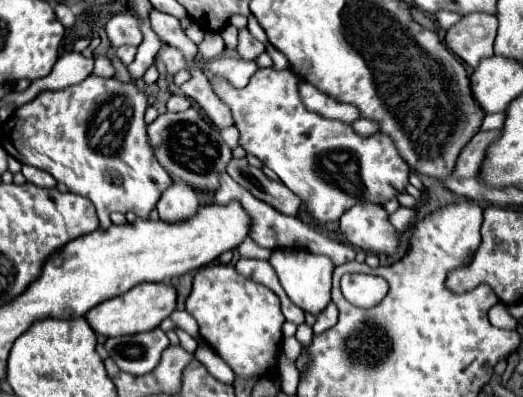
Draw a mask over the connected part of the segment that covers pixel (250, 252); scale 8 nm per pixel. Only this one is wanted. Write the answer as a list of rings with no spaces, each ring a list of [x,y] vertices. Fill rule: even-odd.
[[[246,237],[240,245],[238,245],[238,251],[240,251],[240,257],[246,257],[246,259],[268,259],[270,257],[270,249],[264,249],[264,247],[258,247],[250,237]]]

